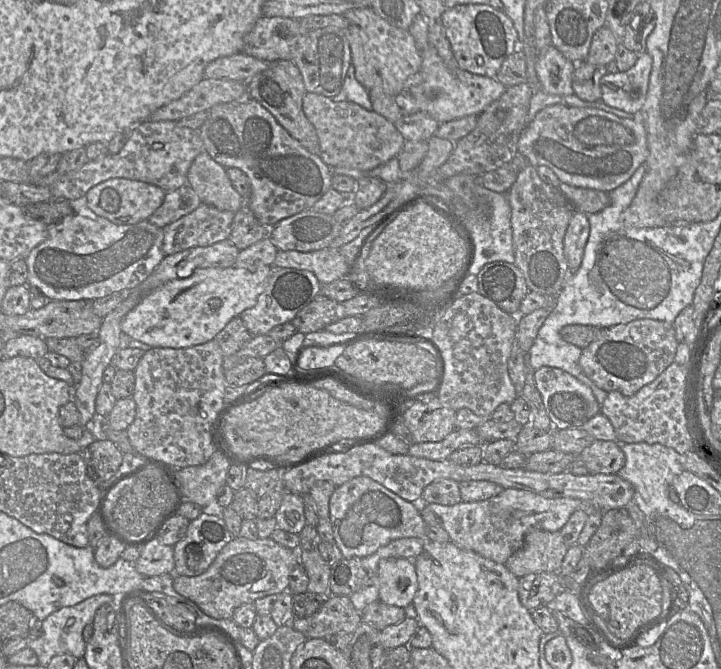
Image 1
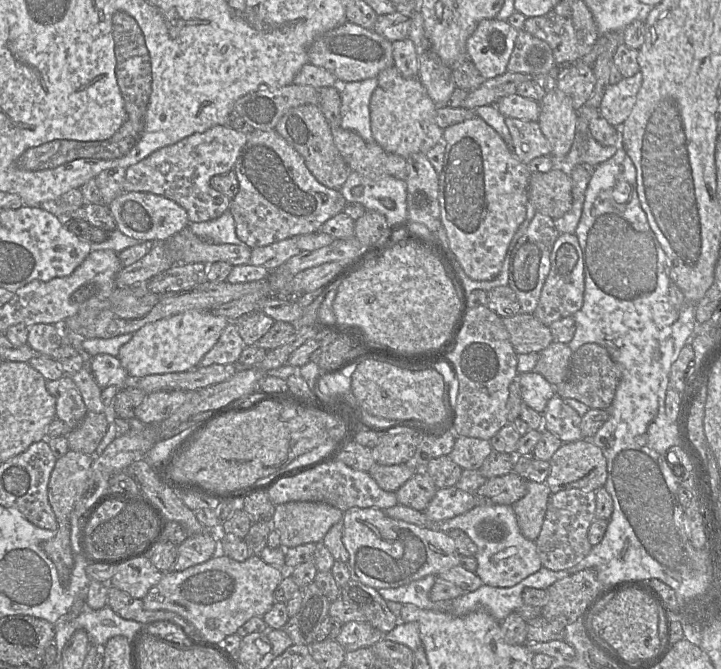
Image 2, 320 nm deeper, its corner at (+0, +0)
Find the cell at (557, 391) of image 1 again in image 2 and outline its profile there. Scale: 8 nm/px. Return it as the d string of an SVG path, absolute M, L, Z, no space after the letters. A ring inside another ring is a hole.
M534 371L519 374L519 384L522 401L543 415L547 402L556 395L556 388Z

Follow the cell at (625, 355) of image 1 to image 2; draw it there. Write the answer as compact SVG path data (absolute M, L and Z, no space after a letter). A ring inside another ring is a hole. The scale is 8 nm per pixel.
M586 343L573 352L568 377L558 385L556 394L561 398L572 398L591 409L608 409L615 397L621 379L621 370L606 348L596 343Z

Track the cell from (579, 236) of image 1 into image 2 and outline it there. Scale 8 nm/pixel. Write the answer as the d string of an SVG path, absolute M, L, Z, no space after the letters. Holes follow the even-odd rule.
M560 234L550 255L551 269L543 285L534 316L544 325L550 326L562 318L573 316L584 301L584 260L576 235Z

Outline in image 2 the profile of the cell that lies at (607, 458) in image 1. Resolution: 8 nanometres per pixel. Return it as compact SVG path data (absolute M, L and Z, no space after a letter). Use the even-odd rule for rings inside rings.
M591 439L562 443L550 460L550 473L545 483L551 493L577 488L584 491L596 491L604 487L607 480L607 460L602 450Z

